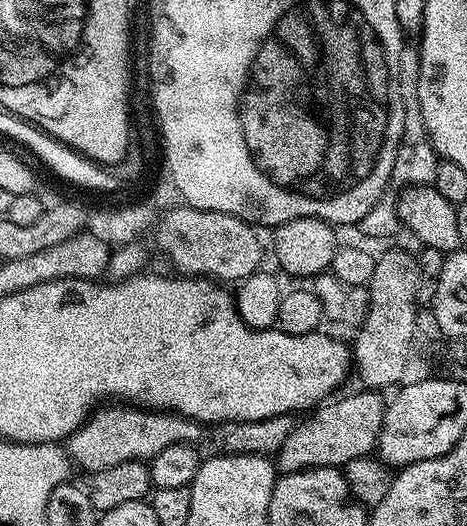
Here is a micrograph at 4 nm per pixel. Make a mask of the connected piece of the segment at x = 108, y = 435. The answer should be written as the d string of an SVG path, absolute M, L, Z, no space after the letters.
M118 401L113 405L102 405L91 411L89 417L71 433L68 440L68 450L75 468L83 467L87 473L93 473L103 471L105 467L111 467L133 459L149 461L153 459L156 453L160 453L160 449L168 449L168 445L173 443L197 444L202 431L203 428L194 420L176 415L173 411L152 411L145 407L135 407Z

